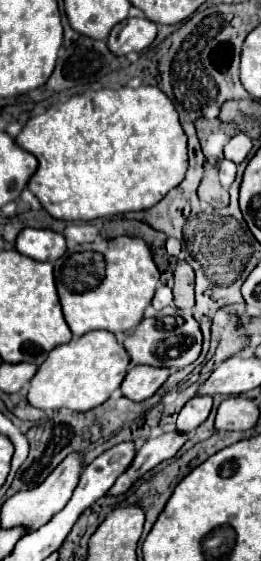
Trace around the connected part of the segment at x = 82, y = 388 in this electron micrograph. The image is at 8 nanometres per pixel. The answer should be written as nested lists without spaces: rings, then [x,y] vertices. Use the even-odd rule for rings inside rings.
[[[92,331],[82,337],[74,337],[72,341],[58,345],[48,353],[46,361],[30,381],[28,401],[38,409],[68,407],[72,411],[88,411],[96,405],[102,405],[112,395],[112,391],[120,387],[128,367],[128,353],[116,341],[114,333]]]

